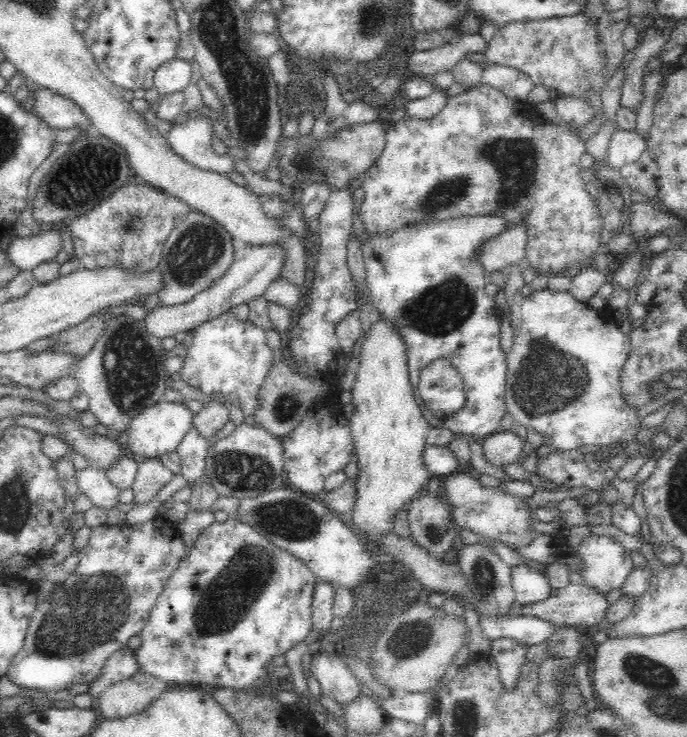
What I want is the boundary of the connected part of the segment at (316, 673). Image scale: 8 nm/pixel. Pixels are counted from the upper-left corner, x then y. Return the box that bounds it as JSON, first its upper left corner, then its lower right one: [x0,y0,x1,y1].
[310,653,360,704]

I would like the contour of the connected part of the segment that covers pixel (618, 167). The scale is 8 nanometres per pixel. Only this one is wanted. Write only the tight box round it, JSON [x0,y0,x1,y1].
[607,130,646,172]

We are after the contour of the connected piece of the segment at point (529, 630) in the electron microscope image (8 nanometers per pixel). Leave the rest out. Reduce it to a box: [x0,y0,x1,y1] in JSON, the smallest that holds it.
[480,615,558,647]

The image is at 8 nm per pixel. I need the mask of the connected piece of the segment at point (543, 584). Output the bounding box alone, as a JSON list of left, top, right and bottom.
[511,563,551,604]

